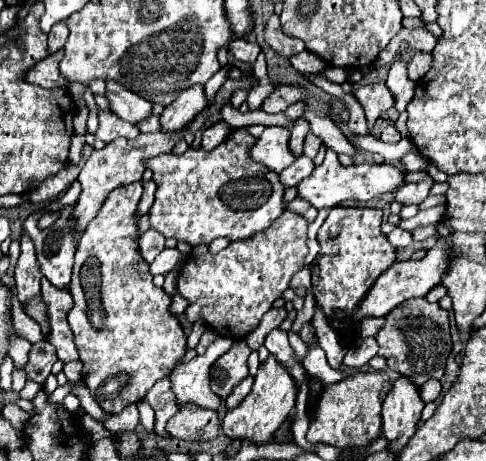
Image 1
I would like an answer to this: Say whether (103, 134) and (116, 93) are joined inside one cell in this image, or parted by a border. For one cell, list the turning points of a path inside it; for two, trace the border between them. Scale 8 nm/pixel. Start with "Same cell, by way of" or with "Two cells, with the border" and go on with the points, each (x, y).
Two cells, with the border (111, 111), (118, 118), (121, 118), (122, 120), (125, 120), (126, 122), (132, 124), (137, 124)

